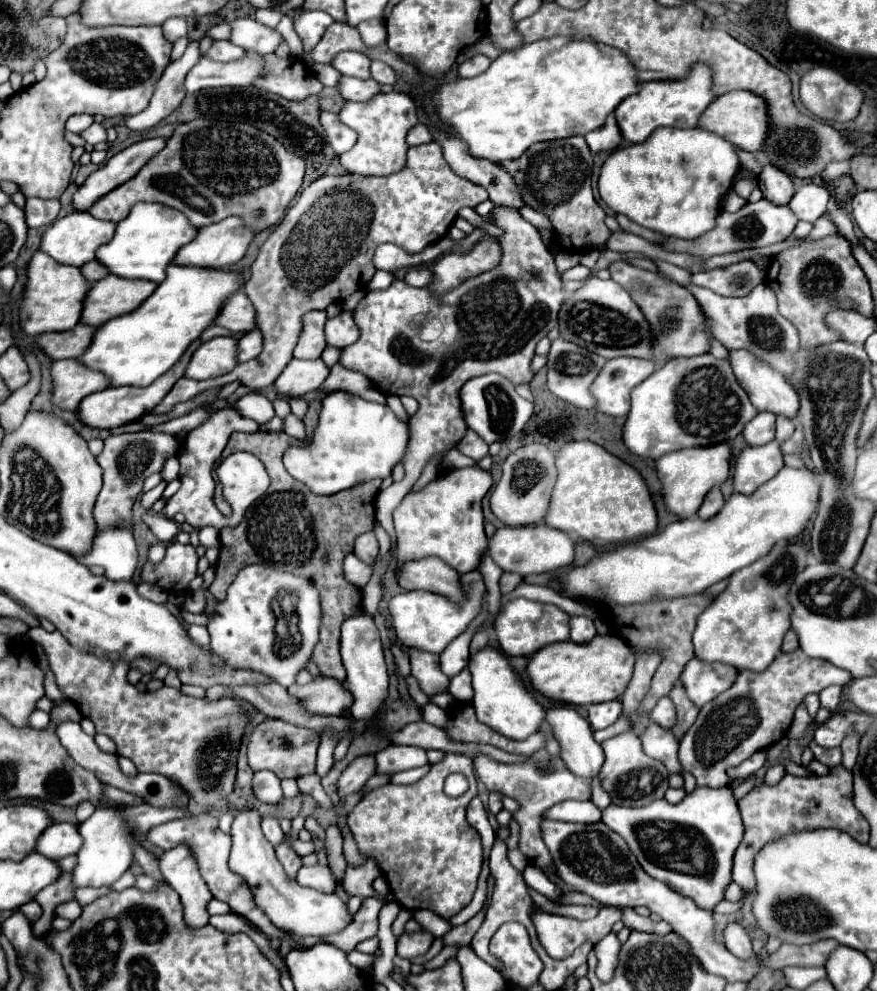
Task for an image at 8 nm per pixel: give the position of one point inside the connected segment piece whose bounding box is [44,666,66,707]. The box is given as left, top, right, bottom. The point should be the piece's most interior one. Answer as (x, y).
(50, 687)

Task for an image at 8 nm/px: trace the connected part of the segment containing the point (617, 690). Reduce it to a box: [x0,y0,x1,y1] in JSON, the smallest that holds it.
[528,635,634,705]

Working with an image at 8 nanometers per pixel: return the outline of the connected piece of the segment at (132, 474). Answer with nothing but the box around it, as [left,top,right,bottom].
[94,431,178,535]

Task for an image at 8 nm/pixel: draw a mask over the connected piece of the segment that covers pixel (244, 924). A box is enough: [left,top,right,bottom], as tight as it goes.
[210,913,280,967]

